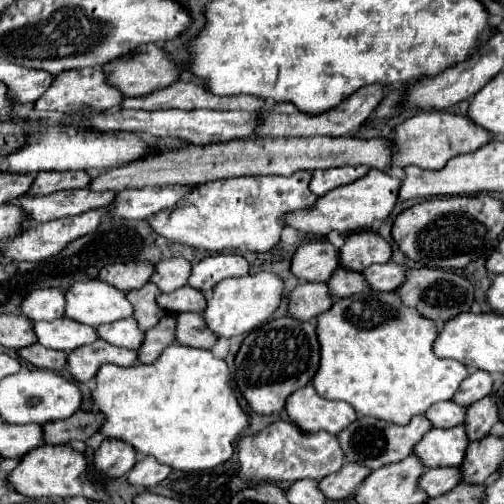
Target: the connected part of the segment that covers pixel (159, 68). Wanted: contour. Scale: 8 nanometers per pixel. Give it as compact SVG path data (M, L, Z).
M143 44L143 46L135 48L133 52L121 56L121 58L115 58L113 62L107 62L103 66L103 72L107 76L109 86L117 88L123 96L143 96L143 94L149 94L153 90L169 86L179 76L179 70L173 66L173 62L155 44Z

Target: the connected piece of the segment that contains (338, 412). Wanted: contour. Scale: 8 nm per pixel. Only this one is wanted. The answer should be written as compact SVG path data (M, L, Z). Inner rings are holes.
M311 384L291 394L291 398L287 398L285 410L291 422L303 432L327 430L331 434L339 434L357 418L351 404L319 398L317 390Z

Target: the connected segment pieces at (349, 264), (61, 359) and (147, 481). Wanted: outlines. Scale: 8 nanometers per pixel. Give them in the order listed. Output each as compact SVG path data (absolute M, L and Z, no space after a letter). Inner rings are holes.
M353 232L345 238L345 246L341 248L341 266L363 272L371 264L389 262L391 252L391 244L383 240L377 232Z
M41 344L21 348L19 356L37 368L47 368L47 370L55 370L55 372L59 372L67 366L67 354L65 352L51 350L51 348L45 348Z
M141 456L143 460L139 460L131 472L127 474L129 478L129 484L137 484L137 486L145 486L145 488L151 488L151 486L157 486L159 482L163 482L169 474L171 474L171 466L165 466L161 462L155 462L153 456Z

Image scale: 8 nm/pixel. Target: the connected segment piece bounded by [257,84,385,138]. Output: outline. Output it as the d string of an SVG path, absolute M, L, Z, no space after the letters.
M383 84L363 86L363 90L357 90L351 98L343 100L339 106L325 110L321 114L305 114L291 104L275 104L265 114L261 126L257 128L257 136L259 138L279 138L279 136L289 138L289 136L347 136L347 134L353 134L371 116L371 112L379 106L383 92L385 92Z

